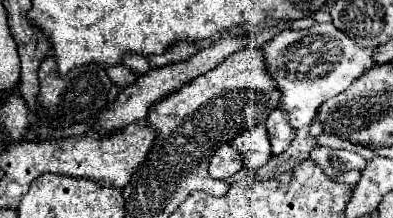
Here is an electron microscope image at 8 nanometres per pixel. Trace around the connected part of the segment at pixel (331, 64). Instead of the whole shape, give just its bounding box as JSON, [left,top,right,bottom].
[264,23,374,129]

